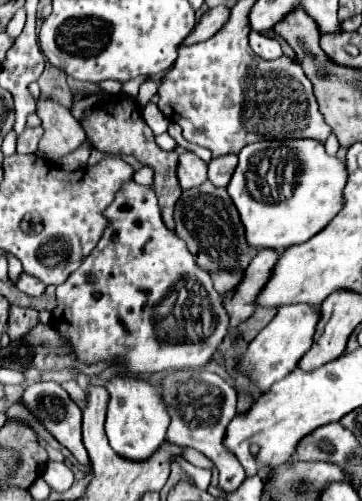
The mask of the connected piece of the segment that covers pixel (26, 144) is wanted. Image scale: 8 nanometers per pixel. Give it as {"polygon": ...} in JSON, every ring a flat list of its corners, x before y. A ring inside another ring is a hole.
{"polygon":[[26,128,24,134,18,138,18,154,32,154,38,148,38,142,42,138,44,130,38,128]]}

